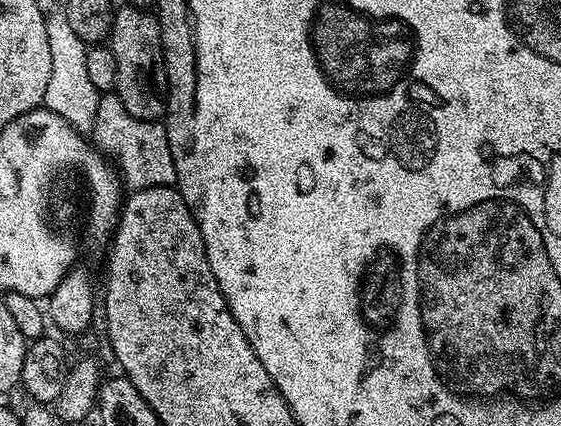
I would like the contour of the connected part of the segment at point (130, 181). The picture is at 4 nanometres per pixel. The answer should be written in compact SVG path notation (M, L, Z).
M106 93L100 97L92 137L107 156L114 157L119 176L130 191L177 184L176 165L172 161L172 149L168 145L165 126L158 121L132 117L116 93Z

